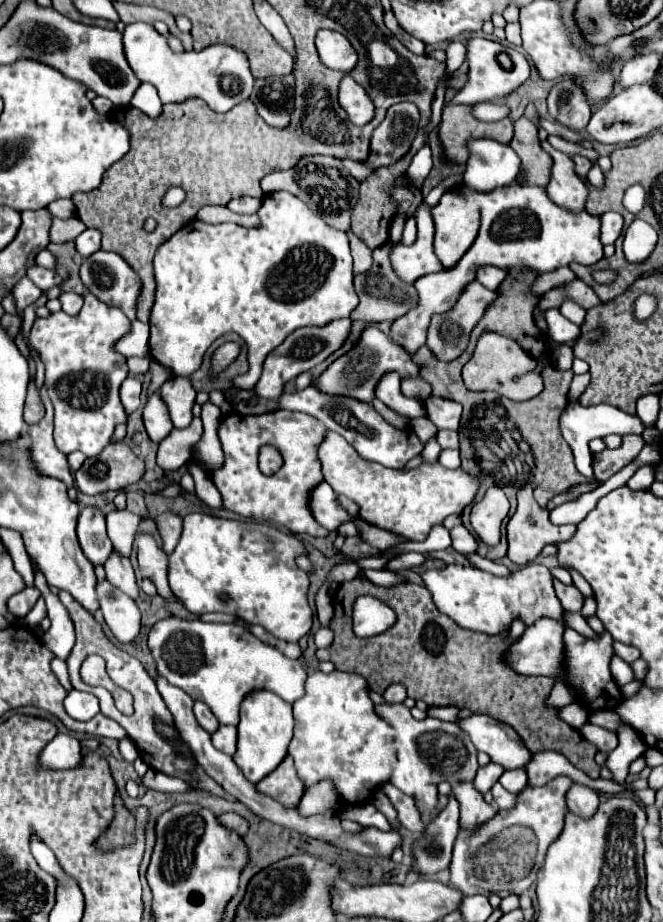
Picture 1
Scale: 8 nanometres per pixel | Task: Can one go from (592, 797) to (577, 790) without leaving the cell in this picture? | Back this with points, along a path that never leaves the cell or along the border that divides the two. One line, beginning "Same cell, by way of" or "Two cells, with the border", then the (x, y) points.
Same cell, by way of (585, 796)

